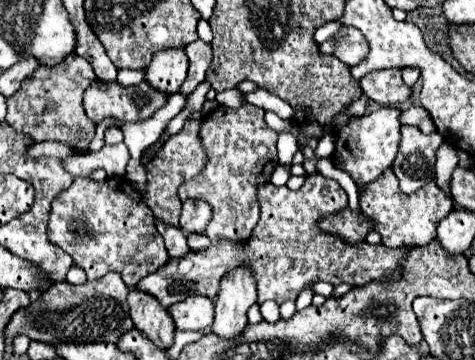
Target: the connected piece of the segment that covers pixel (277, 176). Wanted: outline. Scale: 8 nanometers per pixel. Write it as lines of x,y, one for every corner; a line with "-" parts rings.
277,164
271,175
270,182
278,187
284,186
290,177
290,167

